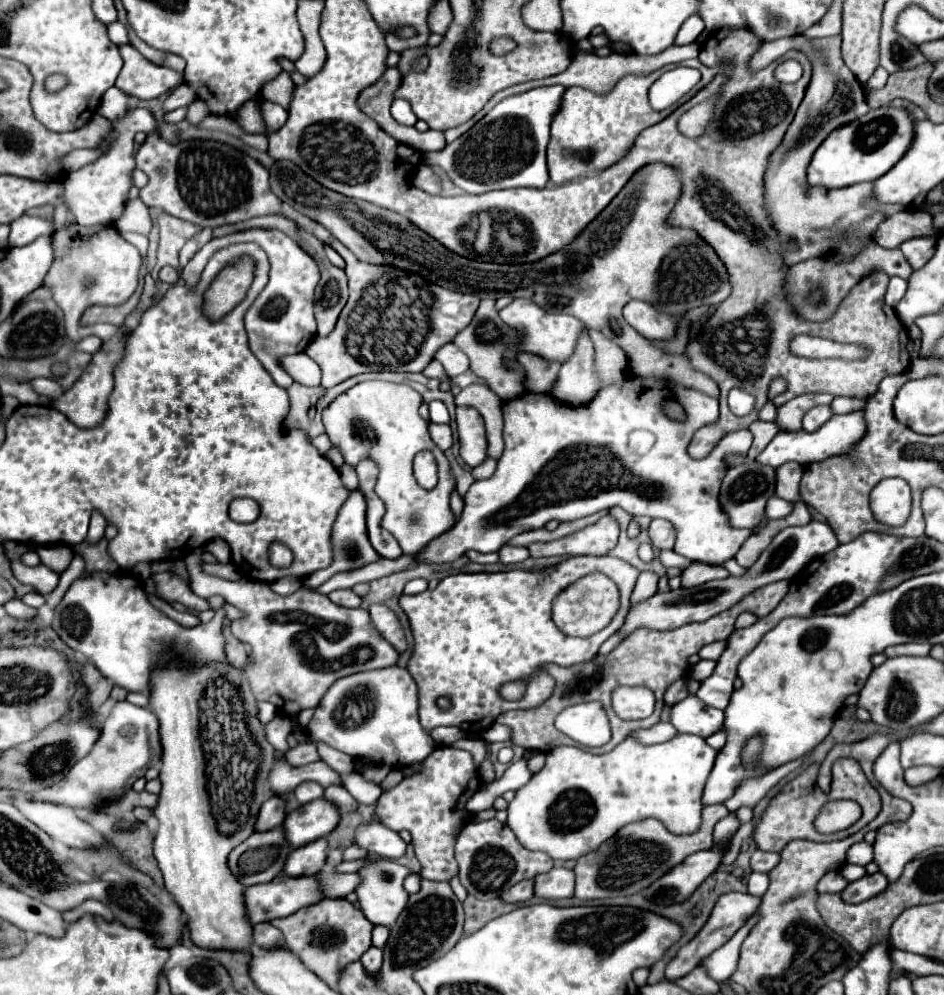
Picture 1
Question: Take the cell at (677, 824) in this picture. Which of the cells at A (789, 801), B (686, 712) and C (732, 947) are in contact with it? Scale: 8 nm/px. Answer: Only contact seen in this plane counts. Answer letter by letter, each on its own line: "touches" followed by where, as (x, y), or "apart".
A: apart
B: touches (692, 734)
C: apart

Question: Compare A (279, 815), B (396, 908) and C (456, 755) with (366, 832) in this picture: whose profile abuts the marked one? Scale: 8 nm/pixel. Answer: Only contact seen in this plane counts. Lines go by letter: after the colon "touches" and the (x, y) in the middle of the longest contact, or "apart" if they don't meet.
A: apart
B: touches (388, 859)
C: touches (388, 827)

